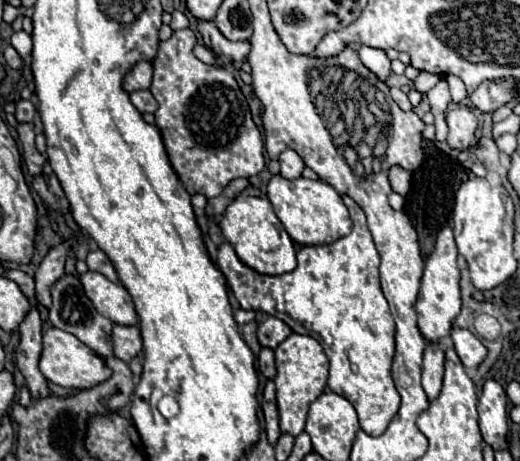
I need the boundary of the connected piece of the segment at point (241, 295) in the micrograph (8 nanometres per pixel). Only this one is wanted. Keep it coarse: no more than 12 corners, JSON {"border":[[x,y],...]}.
{"border":[[365,213],[293,273],[217,265],[241,309],[313,335],[327,385],[381,435],[401,403]]}

